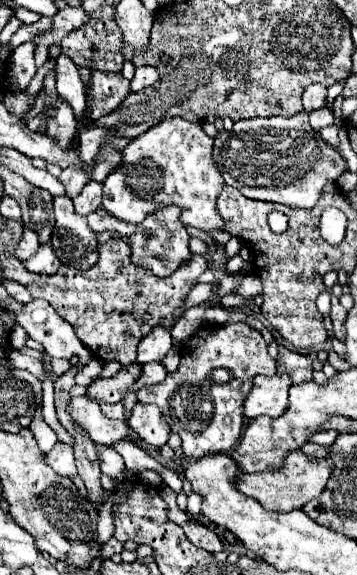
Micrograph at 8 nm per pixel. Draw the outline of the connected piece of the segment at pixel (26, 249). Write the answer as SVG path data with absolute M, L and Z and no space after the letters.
M24 229L24 235L22 235L22 241L18 243L16 247L16 257L20 261L26 261L28 257L32 257L40 247L40 241L38 241L38 235L30 229Z

